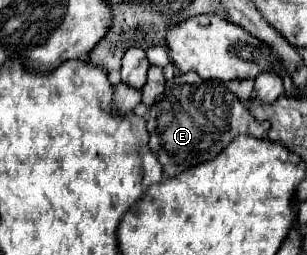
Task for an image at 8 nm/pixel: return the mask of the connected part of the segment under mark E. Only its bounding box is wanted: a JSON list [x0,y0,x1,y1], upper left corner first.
[147,71,269,177]

